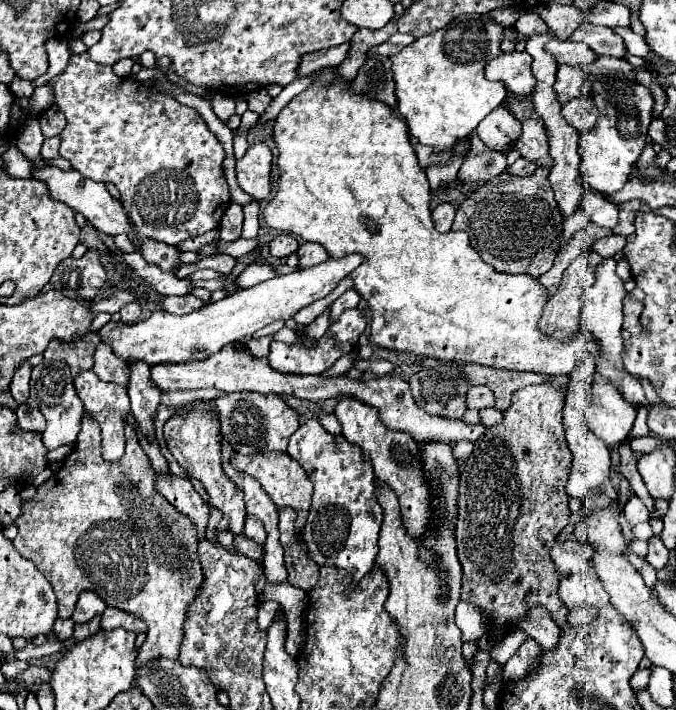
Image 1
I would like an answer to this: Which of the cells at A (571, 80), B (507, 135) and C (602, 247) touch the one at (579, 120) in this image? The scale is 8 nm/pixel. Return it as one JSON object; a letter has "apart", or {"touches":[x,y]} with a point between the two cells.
{"A":{"touches":[570,99]},"B":"apart","C":"apart"}

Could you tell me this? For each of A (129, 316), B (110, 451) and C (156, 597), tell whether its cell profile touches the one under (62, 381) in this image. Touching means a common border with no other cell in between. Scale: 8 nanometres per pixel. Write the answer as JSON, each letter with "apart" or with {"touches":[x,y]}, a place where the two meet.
{"A":"apart","B":{"touches":[78,396]},"C":{"touches":[80,430]}}

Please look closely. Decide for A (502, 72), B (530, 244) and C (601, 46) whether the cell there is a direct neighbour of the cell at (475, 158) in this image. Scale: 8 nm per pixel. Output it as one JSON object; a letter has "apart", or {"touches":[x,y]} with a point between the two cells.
{"A":"apart","B":{"touches":[495,176]},"C":"apart"}

